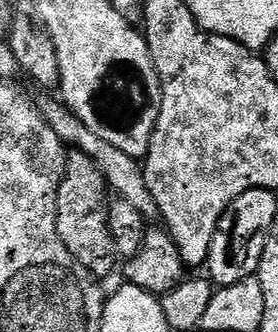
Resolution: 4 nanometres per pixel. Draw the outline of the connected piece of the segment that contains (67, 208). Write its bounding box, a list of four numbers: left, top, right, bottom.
[56,149,118,280]

